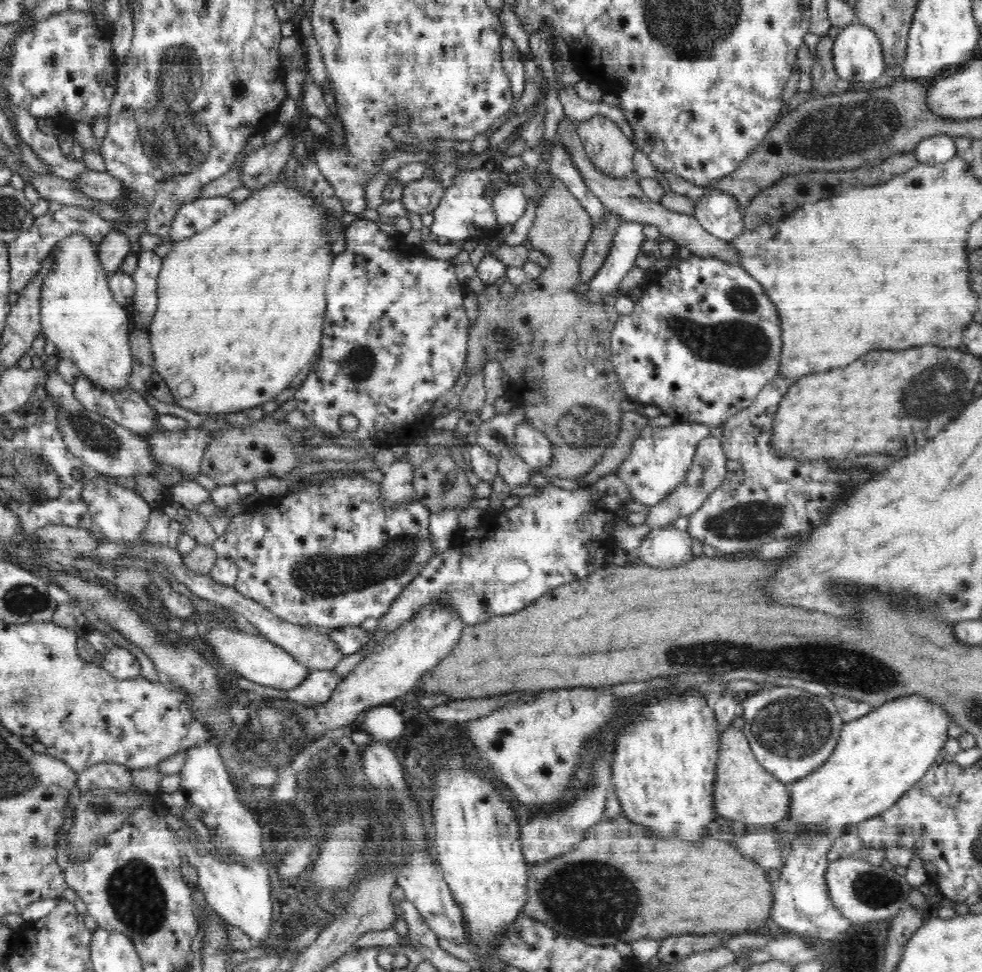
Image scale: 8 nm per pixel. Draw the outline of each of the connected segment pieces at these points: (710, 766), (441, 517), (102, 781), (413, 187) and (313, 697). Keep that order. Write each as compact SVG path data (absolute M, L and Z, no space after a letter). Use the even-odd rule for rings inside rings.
M692 687L678 690L677 696L664 696L662 700L654 700L644 706L646 712L636 714L638 720L618 736L618 744L614 748L612 760L612 778L614 788L624 814L628 820L648 826L660 836L654 838L682 838L683 842L702 842L706 840L702 832L706 832L706 824L714 818L714 779L716 763L720 758L721 732L720 723L710 709L705 695Z
M444 508L440 512L434 512L429 519L429 530L435 554L441 555L450 548L450 540L453 540L454 531L459 529L459 508Z
M98 763L84 770L77 777L80 793L95 789L114 789L118 793L132 791L136 787L132 770L118 763Z
M420 178L403 186L401 199L409 213L428 214L438 206L444 191L441 180Z
M310 670L302 684L286 690L287 698L306 705L326 701L342 679L334 670Z

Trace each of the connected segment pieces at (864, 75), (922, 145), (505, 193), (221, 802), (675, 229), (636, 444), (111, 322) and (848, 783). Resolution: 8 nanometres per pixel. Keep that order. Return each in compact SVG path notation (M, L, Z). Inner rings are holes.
M860 22L840 29L833 40L832 61L843 82L872 82L886 74L879 39Z
M945 134L923 138L915 150L919 163L928 166L948 162L956 153L954 138Z
M508 184L498 190L496 200L492 200L492 210L500 225L512 224L524 216L526 212L526 197L522 188L514 184Z
M210 738L208 746L204 748L190 747L186 749L183 758L183 766L179 770L179 790L172 792L171 795L163 795L159 799L163 806L170 808L170 813L180 812L184 806L200 806L204 810L214 812L214 816L199 816L197 821L201 827L208 833L216 830L220 826L226 832L226 838L230 842L233 854L242 860L251 862L260 862L260 858L264 856L264 846L268 842L268 838L264 837L264 830L260 826L260 822L256 820L256 816L252 810L248 809L240 798L240 793L236 790L234 782L225 767L225 761L221 757L220 749L217 748L219 740Z
M562 117L559 120L555 143L558 143L558 147L562 147L562 150L566 151L567 156L572 159L575 168L578 168L579 174L582 174L584 181L588 184L587 187L592 191L592 195L596 195L604 203L605 208L616 213L621 221L634 221L642 223L644 226L654 225L660 229L662 238L673 240L680 247L685 246L694 255L699 257L718 257L720 260L739 264L737 254L729 248L729 244L710 234L700 225L695 215L680 215L678 212L668 211L666 207L662 206L662 203L646 198L642 190L639 190L639 178L608 179L607 176L596 171L594 164L591 164L590 159L586 156L581 137L577 133L577 125L572 123L570 119Z
M698 422L672 423L669 426L646 425L629 447L626 460L619 464L616 476L621 480L635 502L652 507L683 481L687 468L694 460L698 442L710 436L710 427Z
M75 231L55 245L51 268L39 290L41 334L70 358L92 384L104 390L122 390L130 384L134 362L129 347L128 316L114 299L109 277L100 263L98 245Z
M917 693L902 696L898 700L881 704L868 714L843 724L837 748L826 760L824 766L810 776L789 784L792 793L790 816L777 827L770 829L775 836L781 836L781 842L789 845L792 839L804 834L825 834L837 838L852 825L863 820L876 817L887 808L898 802L906 792L910 791L925 774L934 766L936 756L940 754L946 738L948 738L948 724L950 713L942 703L936 703L930 697L918 696Z

